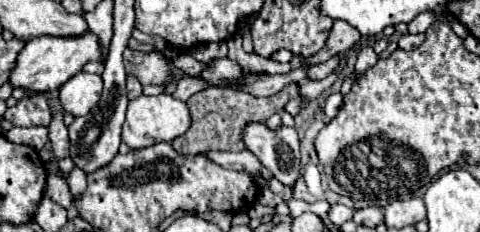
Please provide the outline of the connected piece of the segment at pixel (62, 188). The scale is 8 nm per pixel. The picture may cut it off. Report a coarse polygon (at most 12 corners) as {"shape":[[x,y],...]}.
{"shape":[[46,163],[48,179],[44,195],[60,207],[70,209],[66,179],[58,177],[54,163]]}

